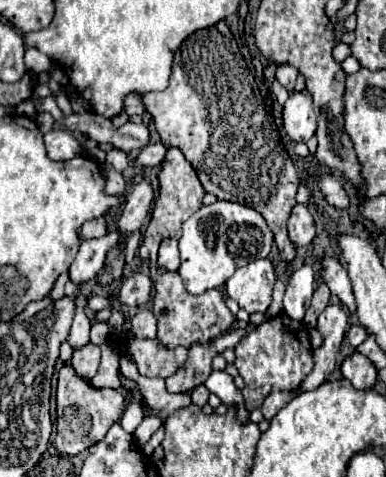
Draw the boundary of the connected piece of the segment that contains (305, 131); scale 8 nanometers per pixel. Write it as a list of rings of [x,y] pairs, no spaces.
[[[299,91],[289,95],[287,103],[283,105],[283,127],[291,141],[307,143],[317,129],[317,115],[313,109],[311,93]]]

